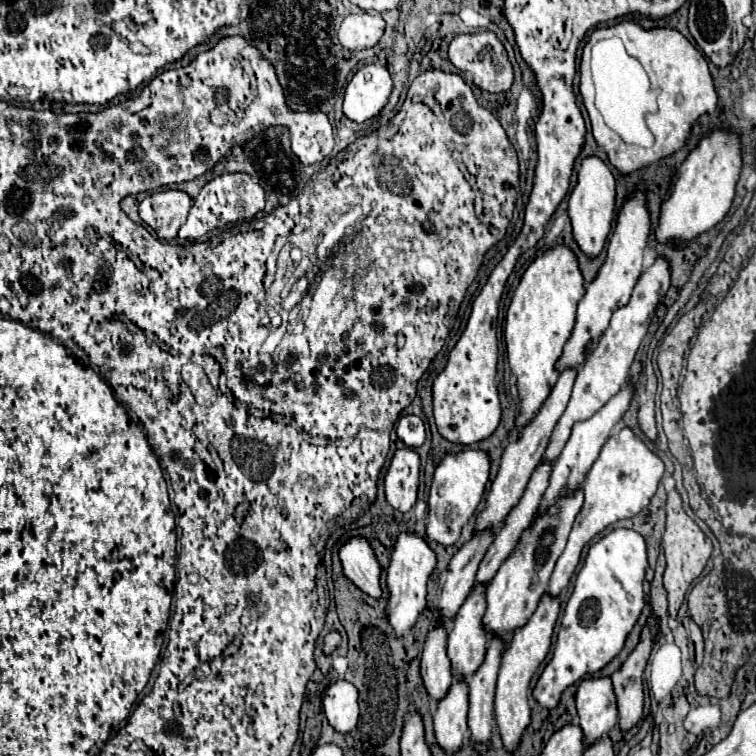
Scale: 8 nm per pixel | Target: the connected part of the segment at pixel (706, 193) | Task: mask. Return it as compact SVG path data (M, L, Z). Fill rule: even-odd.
M716 130L702 138L672 178L672 186L660 208L658 228L654 232L656 240L674 248L688 248L700 234L706 234L722 222L732 206L740 168L740 144L730 130Z

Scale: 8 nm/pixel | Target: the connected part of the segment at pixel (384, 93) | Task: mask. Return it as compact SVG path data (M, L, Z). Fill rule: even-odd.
M380 64L362 66L350 80L344 96L344 116L352 122L366 122L388 104L392 78Z

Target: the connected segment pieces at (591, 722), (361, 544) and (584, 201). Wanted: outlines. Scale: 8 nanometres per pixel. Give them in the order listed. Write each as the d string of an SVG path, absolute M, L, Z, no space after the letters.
M610 678L600 680L582 680L578 694L576 694L576 710L578 710L578 726L584 732L584 746L598 742L616 726L616 696L612 694Z
M352 538L340 548L344 574L368 596L380 596L380 564L364 538Z
M596 156L584 158L578 172L578 184L572 190L570 200L568 200L568 216L572 222L574 240L586 256L598 258L600 252L604 250L606 238L614 222L614 208L616 208L616 182L614 182L612 172L600 158Z

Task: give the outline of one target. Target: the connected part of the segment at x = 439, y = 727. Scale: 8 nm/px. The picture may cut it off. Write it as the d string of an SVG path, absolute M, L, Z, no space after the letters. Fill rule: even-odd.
M454 682L448 690L448 696L442 702L438 702L438 708L434 712L436 742L446 754L458 752L464 740L468 714L466 688L466 682Z

